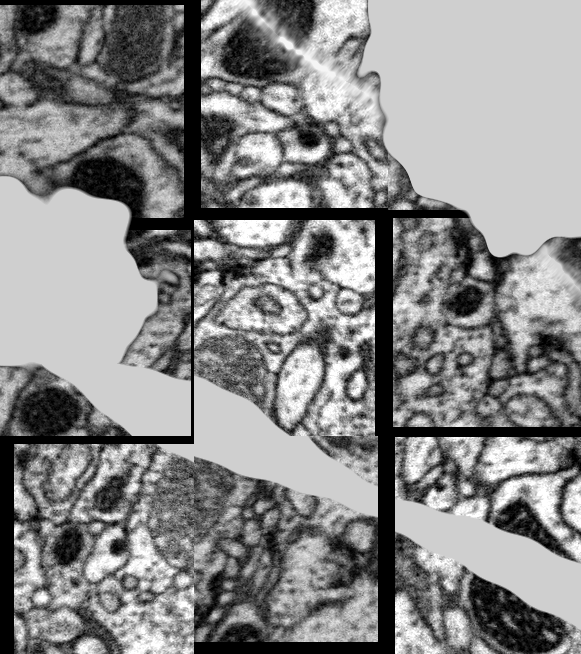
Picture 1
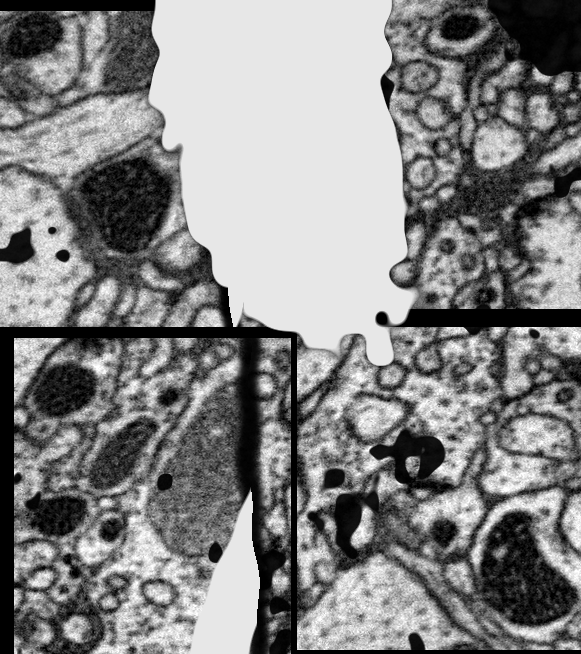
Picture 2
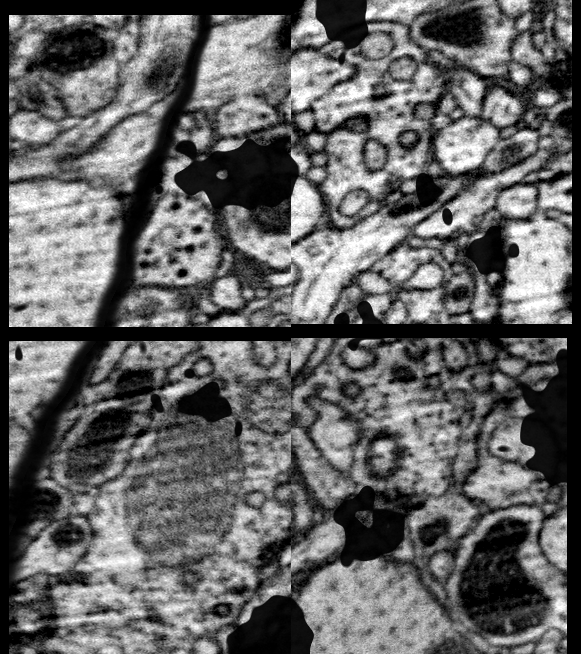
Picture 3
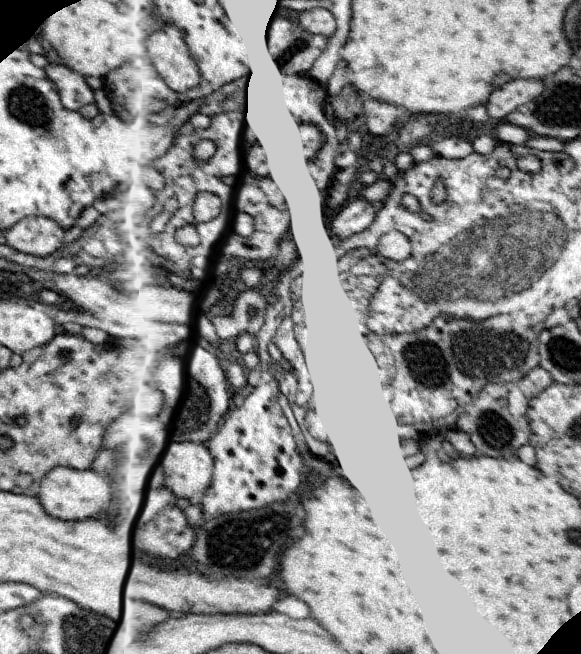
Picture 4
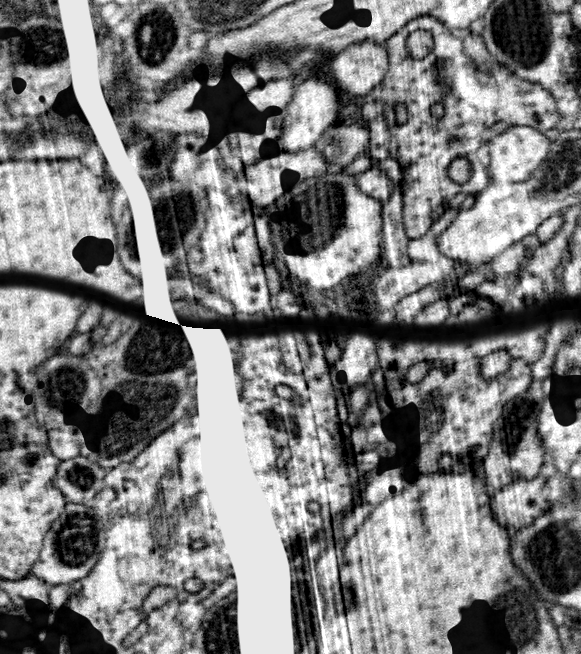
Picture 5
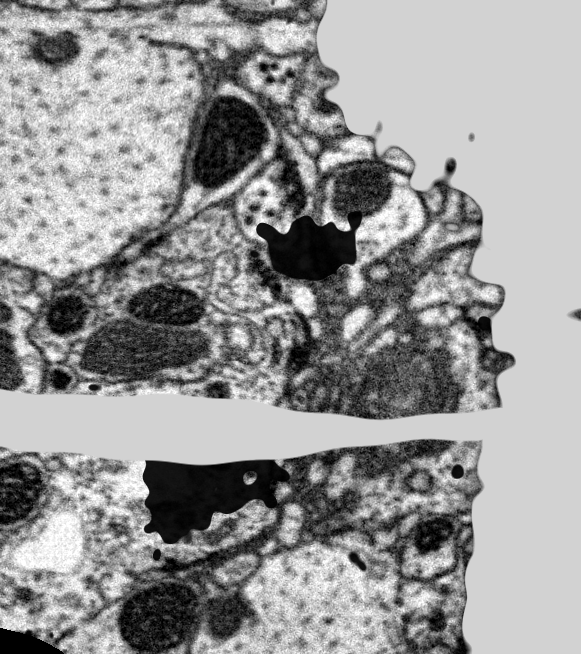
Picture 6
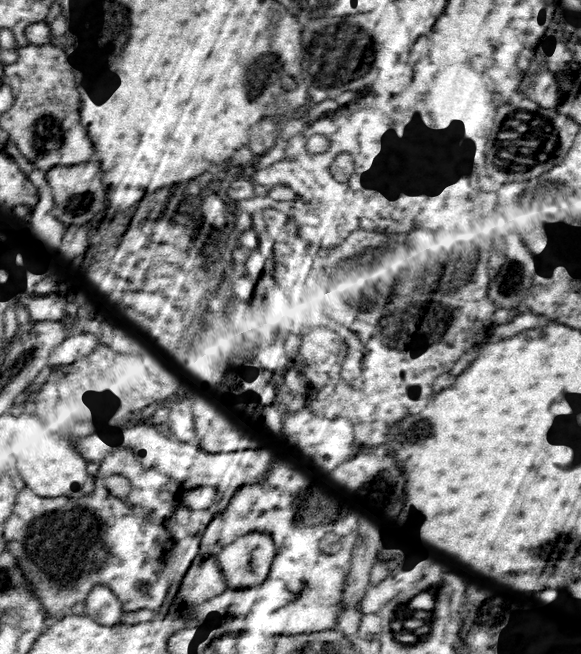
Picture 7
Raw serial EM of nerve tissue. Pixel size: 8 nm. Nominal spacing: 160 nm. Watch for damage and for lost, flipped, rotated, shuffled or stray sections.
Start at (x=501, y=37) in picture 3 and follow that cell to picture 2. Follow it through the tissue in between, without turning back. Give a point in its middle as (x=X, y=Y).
(x=463, y=32)

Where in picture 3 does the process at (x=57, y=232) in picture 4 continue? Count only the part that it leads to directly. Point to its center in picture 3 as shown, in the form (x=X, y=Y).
(x=519, y=202)

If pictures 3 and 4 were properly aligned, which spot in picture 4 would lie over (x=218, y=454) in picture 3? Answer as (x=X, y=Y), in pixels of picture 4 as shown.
(x=434, y=264)

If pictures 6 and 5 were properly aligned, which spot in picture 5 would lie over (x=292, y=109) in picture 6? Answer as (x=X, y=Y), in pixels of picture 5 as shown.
(x=229, y=161)

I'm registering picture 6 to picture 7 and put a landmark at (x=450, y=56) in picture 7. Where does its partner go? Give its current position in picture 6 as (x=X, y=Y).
(x=61, y=590)

